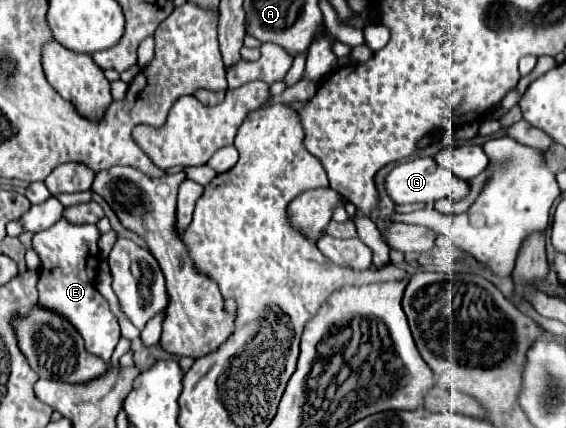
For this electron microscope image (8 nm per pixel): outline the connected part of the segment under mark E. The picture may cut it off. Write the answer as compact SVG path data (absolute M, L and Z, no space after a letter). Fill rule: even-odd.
M62 217L50 229L32 237L32 249L40 257L40 279L36 285L38 305L46 311L58 313L74 325L84 339L86 351L110 363L112 351L120 339L120 327L108 301L96 291L98 239L100 233L96 225L74 225Z

